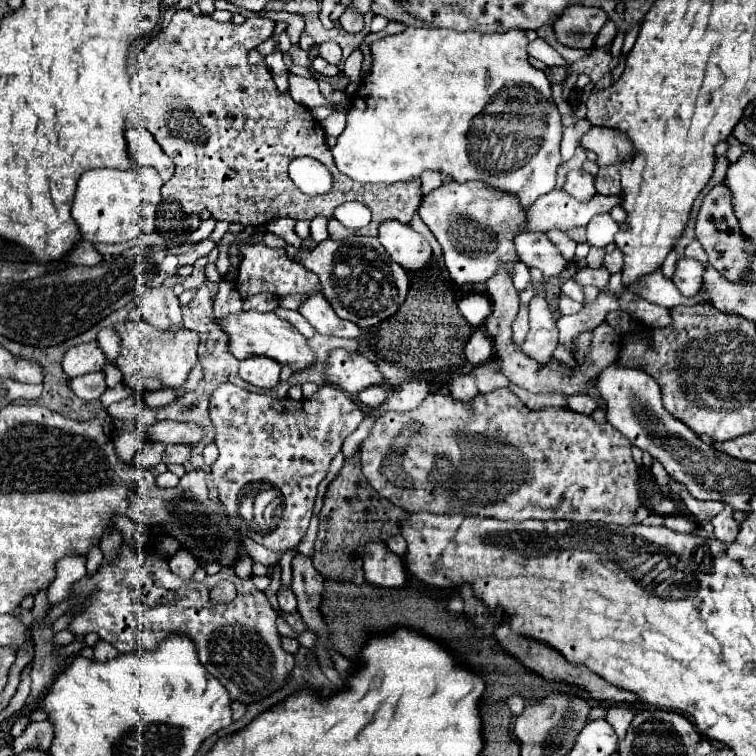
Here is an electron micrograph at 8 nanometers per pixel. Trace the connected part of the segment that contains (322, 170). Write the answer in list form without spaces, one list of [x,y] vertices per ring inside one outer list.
[[[296,158],[290,164],[290,178],[304,194],[326,194],[332,188],[330,172],[314,158]]]

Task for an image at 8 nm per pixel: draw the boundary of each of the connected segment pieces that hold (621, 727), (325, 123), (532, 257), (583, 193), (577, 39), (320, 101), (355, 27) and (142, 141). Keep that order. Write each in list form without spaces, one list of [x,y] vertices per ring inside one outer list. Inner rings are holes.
[[[614,706],[614,708],[610,708],[608,714],[606,714],[606,720],[608,720],[608,724],[614,728],[614,732],[618,734],[618,740],[624,738],[626,728],[630,726],[632,718],[634,718],[634,712],[628,710],[628,708],[622,708],[622,706]]]
[[[334,112],[328,118],[324,118],[320,124],[322,124],[326,136],[338,136],[344,130],[344,126],[346,126],[346,114]]]
[[[522,232],[516,236],[514,244],[520,260],[528,268],[538,268],[546,278],[562,274],[568,264],[544,232]]]
[[[572,170],[572,172],[568,172],[568,176],[566,176],[564,190],[566,190],[570,196],[574,196],[576,200],[586,202],[586,200],[590,200],[590,198],[596,194],[594,176],[586,174],[584,170]]]
[[[574,4],[568,6],[550,28],[556,34],[556,40],[568,48],[594,48],[594,40],[606,20],[604,10]]]
[[[290,74],[290,96],[296,102],[304,104],[306,108],[316,108],[316,106],[328,104],[328,100],[320,94],[318,82],[314,78],[302,78],[302,76]]]
[[[346,10],[342,16],[340,16],[340,26],[346,30],[346,32],[352,32],[352,34],[358,34],[364,30],[364,16],[354,12],[354,10]]]
[[[144,128],[126,130],[126,142],[136,166],[152,166],[164,182],[174,174],[174,162],[156,146],[156,140]]]

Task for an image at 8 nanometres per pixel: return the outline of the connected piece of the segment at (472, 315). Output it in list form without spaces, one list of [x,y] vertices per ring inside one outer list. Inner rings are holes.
[[[468,294],[460,298],[458,308],[472,326],[482,326],[490,314],[490,300],[484,294]]]

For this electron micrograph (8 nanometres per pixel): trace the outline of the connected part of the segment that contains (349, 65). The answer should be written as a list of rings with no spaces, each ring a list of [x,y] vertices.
[[[354,48],[354,52],[344,60],[344,74],[350,78],[350,82],[358,82],[362,70],[362,52],[360,48]]]

